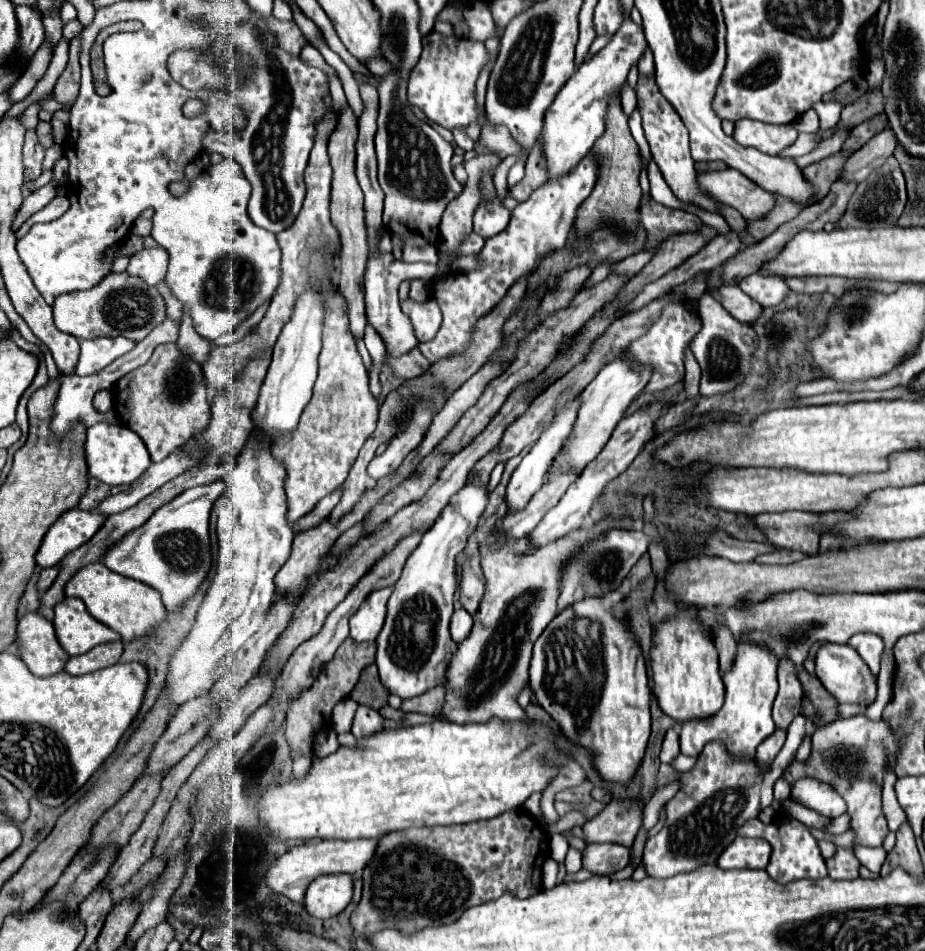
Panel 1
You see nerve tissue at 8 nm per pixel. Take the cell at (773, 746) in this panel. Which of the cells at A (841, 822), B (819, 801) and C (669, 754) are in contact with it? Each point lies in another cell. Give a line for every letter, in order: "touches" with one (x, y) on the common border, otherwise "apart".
A: apart
B: apart
C: apart

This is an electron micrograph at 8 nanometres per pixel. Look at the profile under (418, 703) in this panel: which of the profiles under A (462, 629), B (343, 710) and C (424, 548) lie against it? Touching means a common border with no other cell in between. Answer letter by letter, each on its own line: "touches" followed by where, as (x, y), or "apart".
A: apart
B: apart
C: touches (421, 693)

